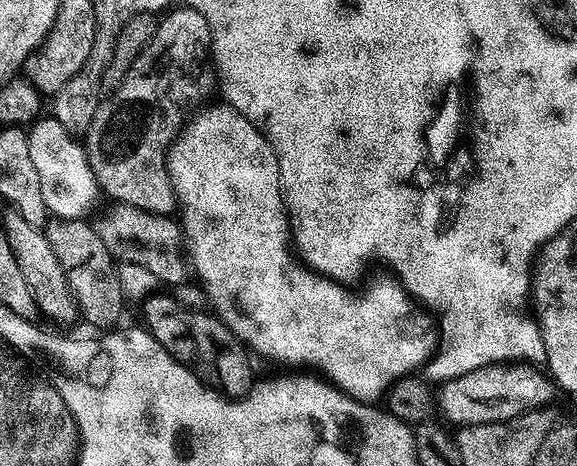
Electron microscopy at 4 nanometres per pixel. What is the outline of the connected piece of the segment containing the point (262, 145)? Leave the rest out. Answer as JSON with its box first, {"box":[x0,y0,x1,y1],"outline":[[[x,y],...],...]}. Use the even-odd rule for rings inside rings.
{"box":[169,101,439,404],"outline":[[[218,101],[218,103],[210,102],[208,105],[210,107],[205,107],[202,109],[201,112],[198,113],[197,116],[194,117],[193,120],[190,121],[189,124],[182,126],[180,128],[179,134],[177,137],[173,140],[172,146],[169,148],[169,180],[171,181],[171,185],[173,186],[173,194],[175,196],[175,203],[176,206],[179,208],[179,222],[181,224],[181,229],[183,232],[183,243],[184,246],[187,248],[187,259],[188,262],[191,264],[192,270],[193,267],[195,270],[197,270],[197,275],[199,278],[201,278],[201,287],[203,290],[205,290],[205,295],[207,298],[209,298],[208,306],[212,308],[212,310],[215,312],[218,319],[221,320],[221,322],[226,323],[229,328],[235,334],[237,335],[238,340],[250,352],[256,353],[258,351],[261,355],[266,355],[269,359],[274,359],[277,363],[290,363],[290,368],[293,369],[308,369],[310,372],[316,373],[318,376],[324,377],[328,382],[332,383],[333,386],[338,387],[340,391],[344,391],[346,395],[351,396],[353,399],[359,399],[363,403],[372,404],[374,401],[377,401],[377,398],[379,400],[388,392],[389,388],[397,382],[398,379],[402,379],[405,376],[412,376],[414,372],[416,372],[418,369],[416,369],[417,366],[428,364],[429,360],[433,358],[435,352],[438,350],[439,347],[439,331],[437,335],[437,331],[435,328],[432,327],[431,324],[428,323],[427,320],[425,320],[425,315],[421,311],[416,311],[413,306],[415,306],[414,300],[411,298],[408,291],[405,290],[404,286],[396,278],[393,279],[377,279],[374,281],[373,284],[370,285],[369,288],[366,289],[366,291],[348,291],[347,288],[344,287],[344,282],[338,281],[336,278],[330,278],[327,274],[318,273],[316,270],[310,269],[304,262],[299,261],[298,256],[295,254],[294,248],[291,246],[291,224],[289,222],[289,212],[285,206],[285,201],[283,198],[283,192],[281,190],[281,170],[279,169],[279,165],[277,164],[277,155],[273,151],[273,146],[269,144],[268,141],[266,141],[264,135],[262,135],[260,129],[256,127],[255,125],[251,125],[251,121],[247,121],[247,117],[243,117],[243,113],[239,113],[237,110],[235,110],[234,107],[230,107],[228,103],[224,101]]]}

